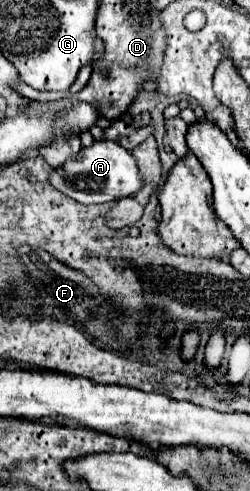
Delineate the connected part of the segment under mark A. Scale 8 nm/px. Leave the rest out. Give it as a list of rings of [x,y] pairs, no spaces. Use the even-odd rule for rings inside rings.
[[[112,140],[94,142],[90,148],[82,148],[64,168],[54,168],[48,182],[64,196],[74,198],[80,204],[102,204],[114,202],[124,196],[132,196],[142,188],[142,178],[132,154]]]

